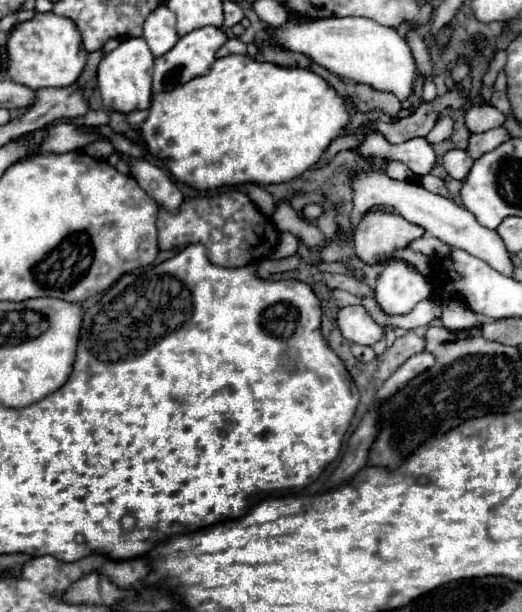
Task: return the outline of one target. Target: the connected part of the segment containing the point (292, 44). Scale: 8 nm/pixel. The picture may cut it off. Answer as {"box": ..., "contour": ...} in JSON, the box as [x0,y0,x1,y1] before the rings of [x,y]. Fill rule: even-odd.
{"box":[272,17,416,101],"contour":[[[328,17],[328,19],[306,21],[306,23],[288,21],[288,23],[278,27],[278,33],[272,39],[284,49],[304,53],[306,57],[310,57],[318,65],[326,67],[334,75],[340,75],[340,77],[356,81],[356,83],[370,85],[372,89],[378,89],[378,91],[390,91],[400,101],[406,101],[414,89],[416,63],[414,63],[414,57],[412,57],[412,51],[410,51],[406,39],[400,37],[400,33],[396,29],[384,27],[372,19],[366,19],[366,17]]]}

